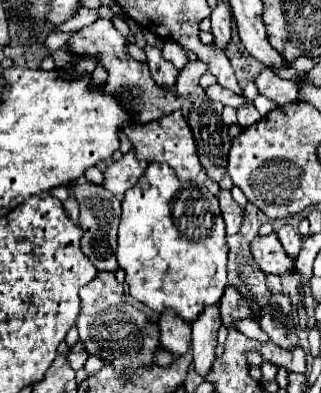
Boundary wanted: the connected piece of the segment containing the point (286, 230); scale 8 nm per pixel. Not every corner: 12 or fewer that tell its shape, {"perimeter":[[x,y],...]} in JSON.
{"perimeter":[[291,224],[277,230],[285,252],[299,254],[301,242]]}

